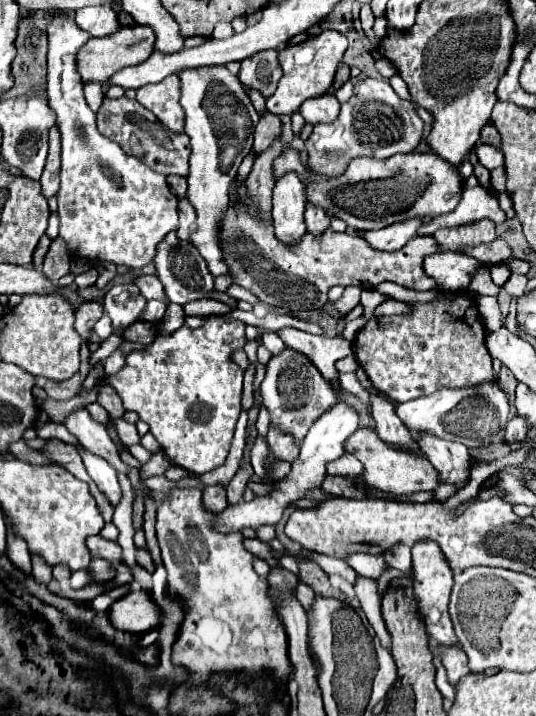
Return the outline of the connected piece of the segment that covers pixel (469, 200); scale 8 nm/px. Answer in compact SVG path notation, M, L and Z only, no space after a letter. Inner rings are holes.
M465 187L461 201L457 209L445 217L435 217L433 221L421 225L417 229L419 237L431 237L437 229L451 229L451 227L461 227L461 225L471 225L481 219L491 219L495 225L505 221L505 213L499 207L497 195L489 193L485 187Z

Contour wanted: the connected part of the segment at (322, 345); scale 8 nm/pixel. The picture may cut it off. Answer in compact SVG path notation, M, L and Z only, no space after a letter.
M281 329L279 337L285 345L297 353L303 353L319 373L329 381L329 385L339 393L339 373L335 369L335 361L347 355L353 355L353 343L343 337L319 337L297 329Z

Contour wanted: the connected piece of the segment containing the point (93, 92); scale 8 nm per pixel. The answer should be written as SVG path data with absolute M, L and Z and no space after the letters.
M85 85L85 99L89 103L89 107L97 113L99 107L101 107L101 101L103 101L103 89L101 85Z

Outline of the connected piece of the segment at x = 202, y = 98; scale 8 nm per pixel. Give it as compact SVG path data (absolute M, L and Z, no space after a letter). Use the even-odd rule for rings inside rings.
M221 65L181 69L177 73L181 81L181 107L185 111L185 135L191 141L191 171L187 199L197 211L197 229L191 235L191 243L197 247L213 277L231 275L229 265L219 247L219 231L223 215L229 207L229 187L237 175L237 169L245 155L253 147L253 133L259 123L259 115L245 93L237 75L229 73Z

